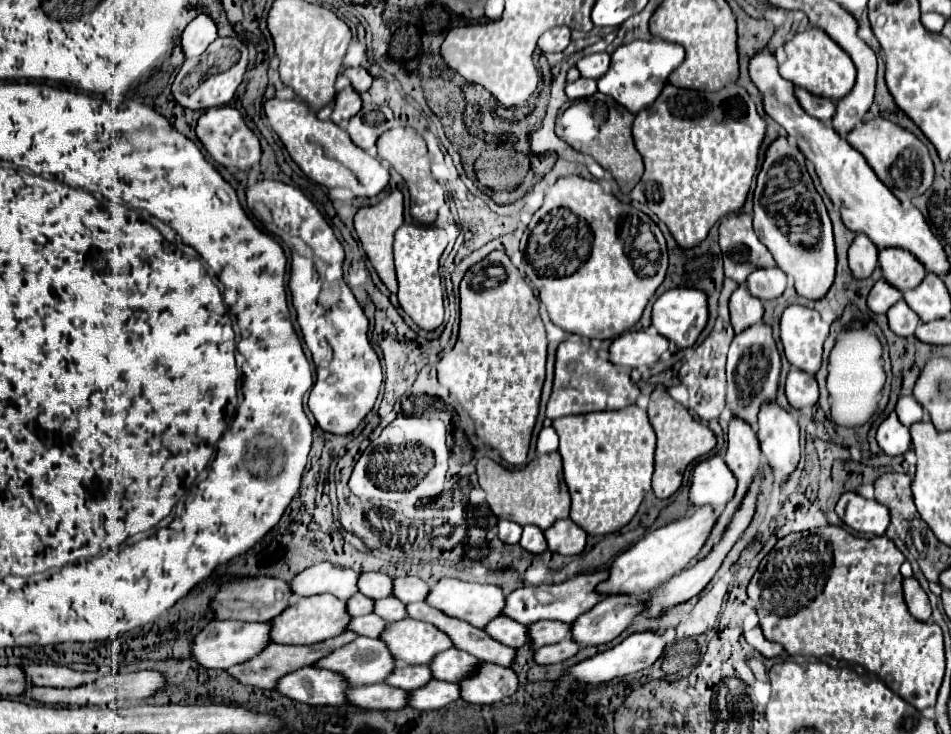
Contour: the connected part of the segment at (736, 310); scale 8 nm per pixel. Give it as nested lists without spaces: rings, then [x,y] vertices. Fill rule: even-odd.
[[[740,284],[732,296],[730,296],[730,320],[736,332],[742,332],[744,328],[762,322],[764,306],[760,298],[752,298],[752,294],[746,290],[746,284]]]

